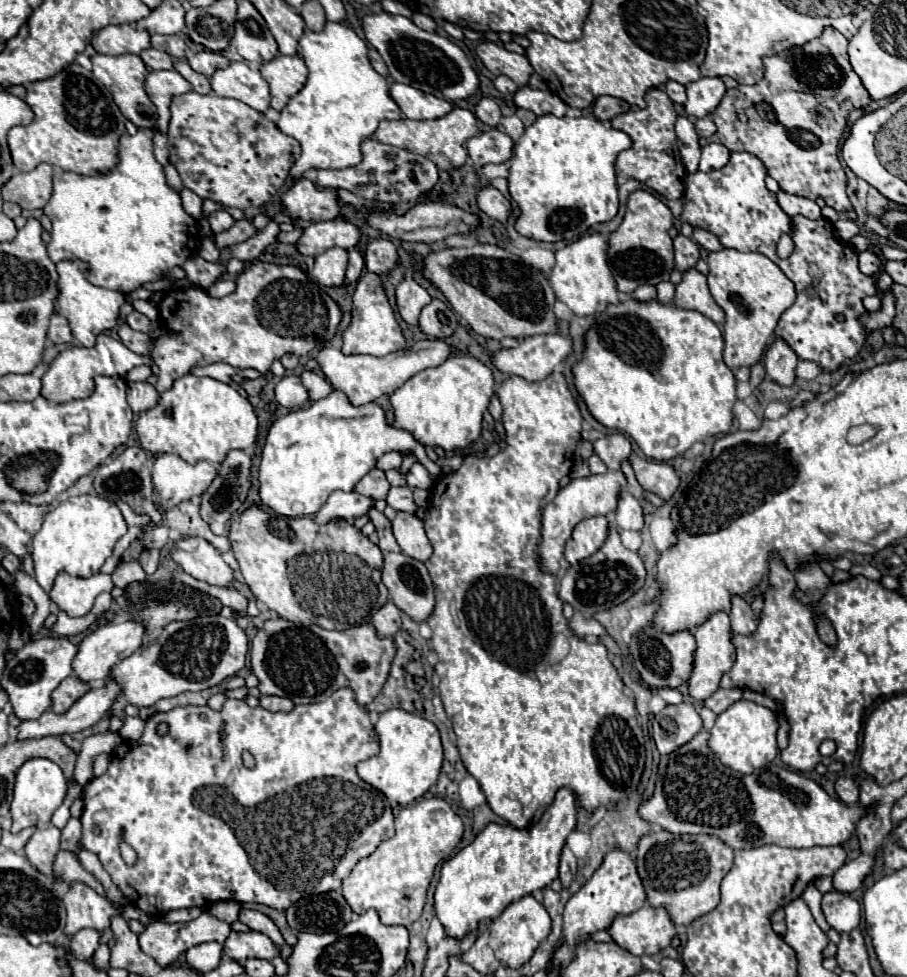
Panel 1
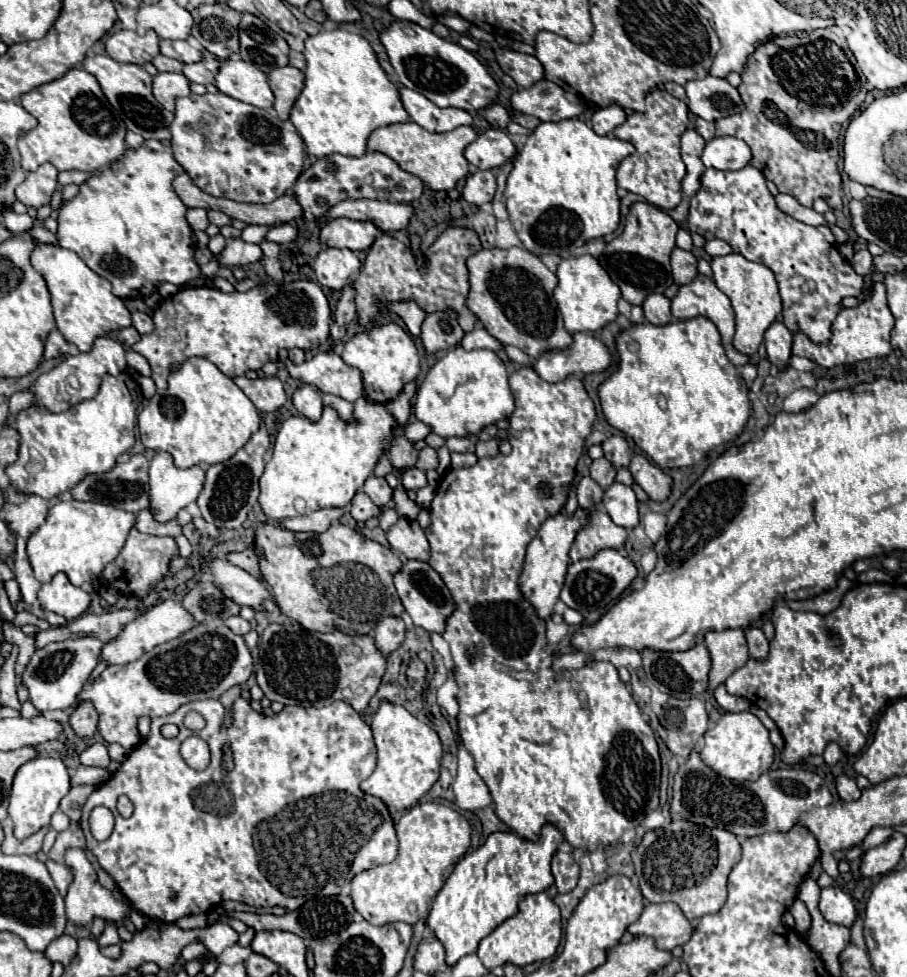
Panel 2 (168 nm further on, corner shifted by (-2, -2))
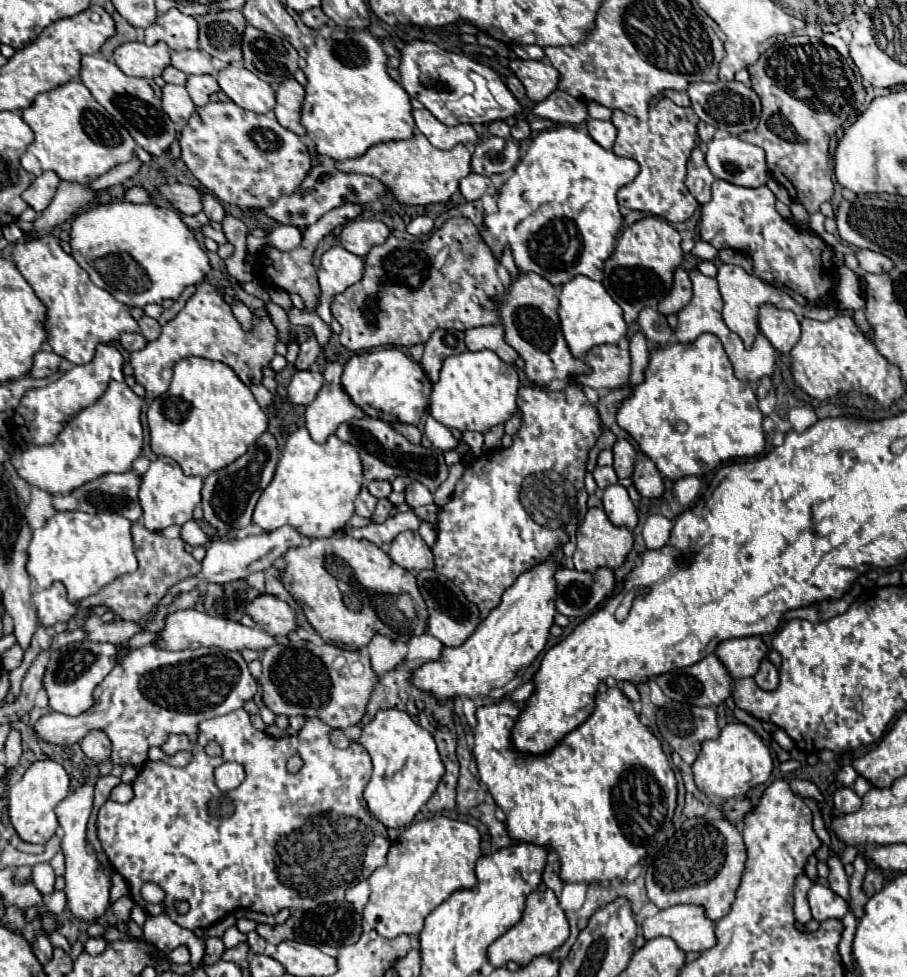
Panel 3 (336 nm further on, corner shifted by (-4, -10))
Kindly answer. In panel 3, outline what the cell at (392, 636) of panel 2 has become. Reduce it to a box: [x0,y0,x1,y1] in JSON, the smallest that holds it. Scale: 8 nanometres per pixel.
[366,634,408,676]

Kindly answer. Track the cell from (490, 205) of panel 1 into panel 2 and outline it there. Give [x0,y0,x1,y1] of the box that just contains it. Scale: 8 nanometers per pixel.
[462,170,496,206]

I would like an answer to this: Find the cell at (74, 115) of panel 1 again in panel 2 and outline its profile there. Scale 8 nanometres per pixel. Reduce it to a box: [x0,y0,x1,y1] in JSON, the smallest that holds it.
[18,68,126,172]

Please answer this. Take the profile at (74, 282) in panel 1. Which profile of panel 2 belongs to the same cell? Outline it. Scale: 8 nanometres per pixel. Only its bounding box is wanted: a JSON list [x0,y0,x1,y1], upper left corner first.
[32,242,132,352]

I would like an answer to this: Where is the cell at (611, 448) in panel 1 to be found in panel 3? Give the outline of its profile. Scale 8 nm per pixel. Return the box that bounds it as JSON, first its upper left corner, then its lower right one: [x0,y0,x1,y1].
[614,440,636,478]

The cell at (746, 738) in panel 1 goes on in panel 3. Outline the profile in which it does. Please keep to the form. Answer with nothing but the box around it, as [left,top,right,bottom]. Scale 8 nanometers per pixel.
[692,722,772,798]

